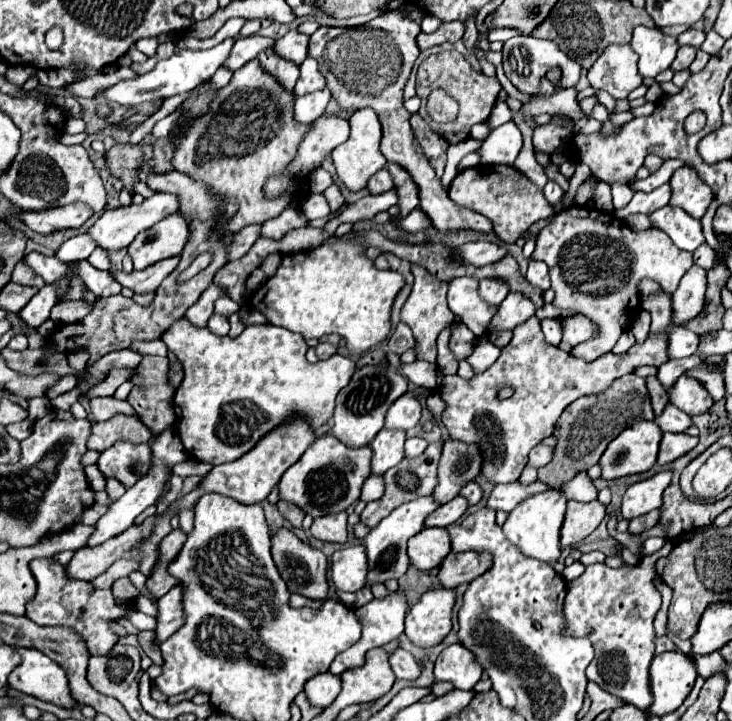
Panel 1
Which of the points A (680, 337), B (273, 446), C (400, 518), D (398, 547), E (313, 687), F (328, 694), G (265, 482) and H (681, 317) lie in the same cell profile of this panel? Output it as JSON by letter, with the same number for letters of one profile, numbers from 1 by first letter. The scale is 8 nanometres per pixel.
{"A":1,"B":2,"C":3,"D":3,"E":4,"F":4,"G":2,"H":5}

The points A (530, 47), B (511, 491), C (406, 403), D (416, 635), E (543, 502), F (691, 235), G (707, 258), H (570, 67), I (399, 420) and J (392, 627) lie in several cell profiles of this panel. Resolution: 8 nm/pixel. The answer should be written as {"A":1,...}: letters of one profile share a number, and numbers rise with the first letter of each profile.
{"A":1,"B":2,"C":3,"D":4,"E":5,"F":6,"G":7,"H":1,"I":3,"J":8}

